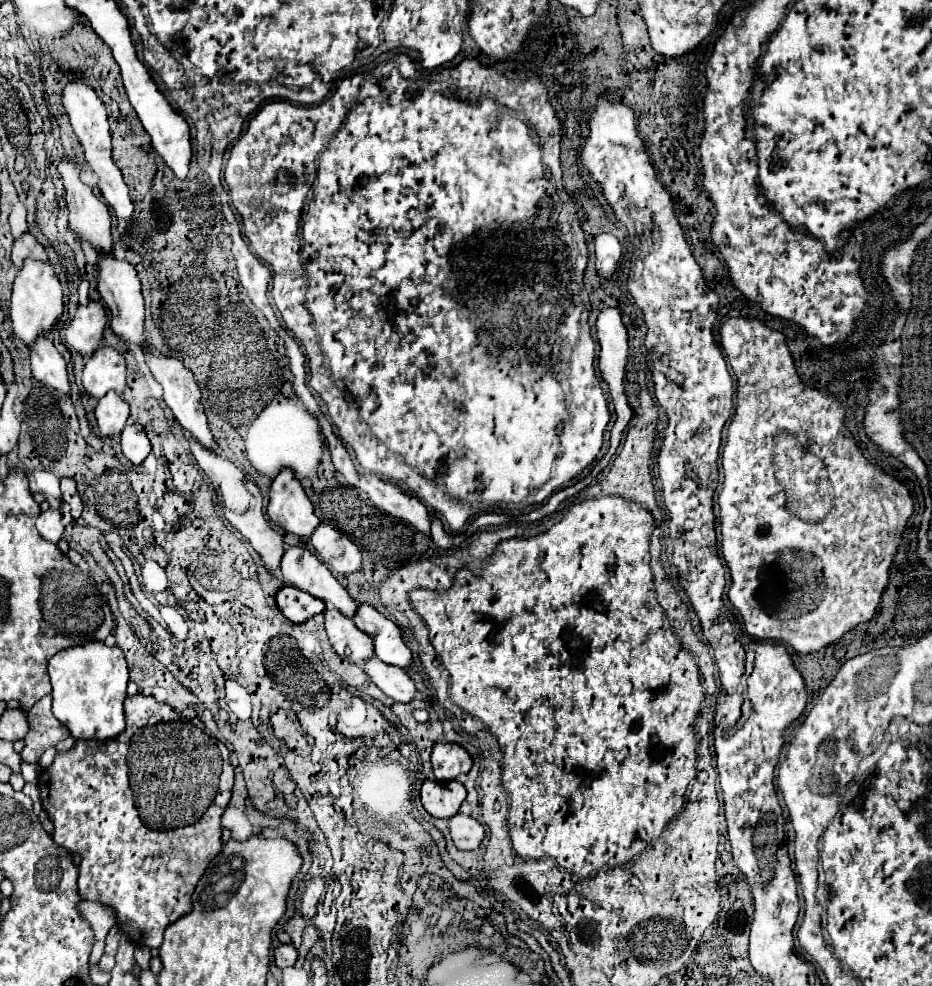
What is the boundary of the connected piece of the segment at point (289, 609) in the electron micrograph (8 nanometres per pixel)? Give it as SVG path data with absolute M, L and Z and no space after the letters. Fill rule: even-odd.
M283 587L277 593L279 611L293 623L303 623L325 611L325 603L309 593L301 593L295 587Z

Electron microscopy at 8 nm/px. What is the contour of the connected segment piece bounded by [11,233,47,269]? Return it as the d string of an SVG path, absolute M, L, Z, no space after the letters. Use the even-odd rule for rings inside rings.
M25 233L23 237L19 237L13 243L13 253L11 253L11 261L15 263L17 269L21 269L21 265L25 263L25 259L37 259L37 261L47 261L47 255L43 251L43 247L35 241L35 237L31 233Z

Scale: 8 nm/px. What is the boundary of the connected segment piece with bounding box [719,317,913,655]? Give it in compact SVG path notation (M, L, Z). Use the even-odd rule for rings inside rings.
M733 317L729 321L725 321L721 327L719 327L719 337L721 337L721 345L725 349L725 353L729 355L729 363L731 363L731 369L735 373L735 379L737 379L737 409L735 409L735 415L729 423L729 429L727 429L727 443L725 443L725 449L723 449L723 475L725 475L725 481L723 481L723 489L719 493L719 517L721 517L721 553L731 569L731 579L733 579L733 585L729 589L729 601L739 609L743 621L745 621L745 629L751 637L757 637L757 639L777 639L779 643L783 645L791 645L799 655L807 655L807 653L813 653L813 651L819 651L835 641L839 641L847 631L851 631L853 627L857 627L859 623L865 623L869 619L873 619L877 607L879 607L879 601L881 601L881 595L889 583L889 569L891 569L891 563L895 559L895 553L897 553L897 547L901 545L901 539L903 539L903 531L907 527L907 521L911 519L913 515L913 499L905 487L905 483L901 483L899 479L895 479L893 475L881 471L879 467L871 465L859 445L855 443L855 439L851 437L851 433L845 429L843 425L843 417L845 417L845 409L843 409L843 403L827 393L827 391L821 391L821 389L815 389L815 387L807 387L797 371L795 371L795 363L793 363L793 357L789 353L789 347L787 347L787 341L785 341L785 335L781 331L775 331L775 329L769 329L763 321L759 319L745 319L745 317ZM779 431L787 431L791 437L795 437L803 447L805 451L817 455L825 467L827 467L827 473L829 473L829 481L831 481L831 487L833 487L833 493L835 493L835 499L833 499L833 509L829 511L829 515L819 521L819 523L807 523L807 521L801 521L801 517L797 517L795 513L789 513L789 509L785 507L785 497L779 497L781 495L781 487L777 485L777 479L775 479L775 473L773 473L773 447L775 447L775 435Z

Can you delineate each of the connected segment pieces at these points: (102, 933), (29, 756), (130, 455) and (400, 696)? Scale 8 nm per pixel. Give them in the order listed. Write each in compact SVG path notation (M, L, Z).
M81 901L79 903L79 913L89 921L93 933L95 933L95 945L89 957L89 965L93 967L101 955L103 955L103 947L105 947L105 937L109 933L109 929L115 925L115 911L101 905L101 903L91 903L91 901Z
M51 695L37 701L29 717L29 733L25 737L25 749L21 751L21 759L27 763L37 763L45 749L55 747L59 741L69 737L69 731L63 723L59 723L51 713Z
M135 423L123 429L121 433L121 449L123 455L133 463L133 465L141 465L145 461L145 457L151 453L151 443L147 439L145 429Z
M373 657L365 663L365 673L387 697L401 701L401 703L413 701L417 689L405 669L399 669L395 665L387 665L381 659Z

